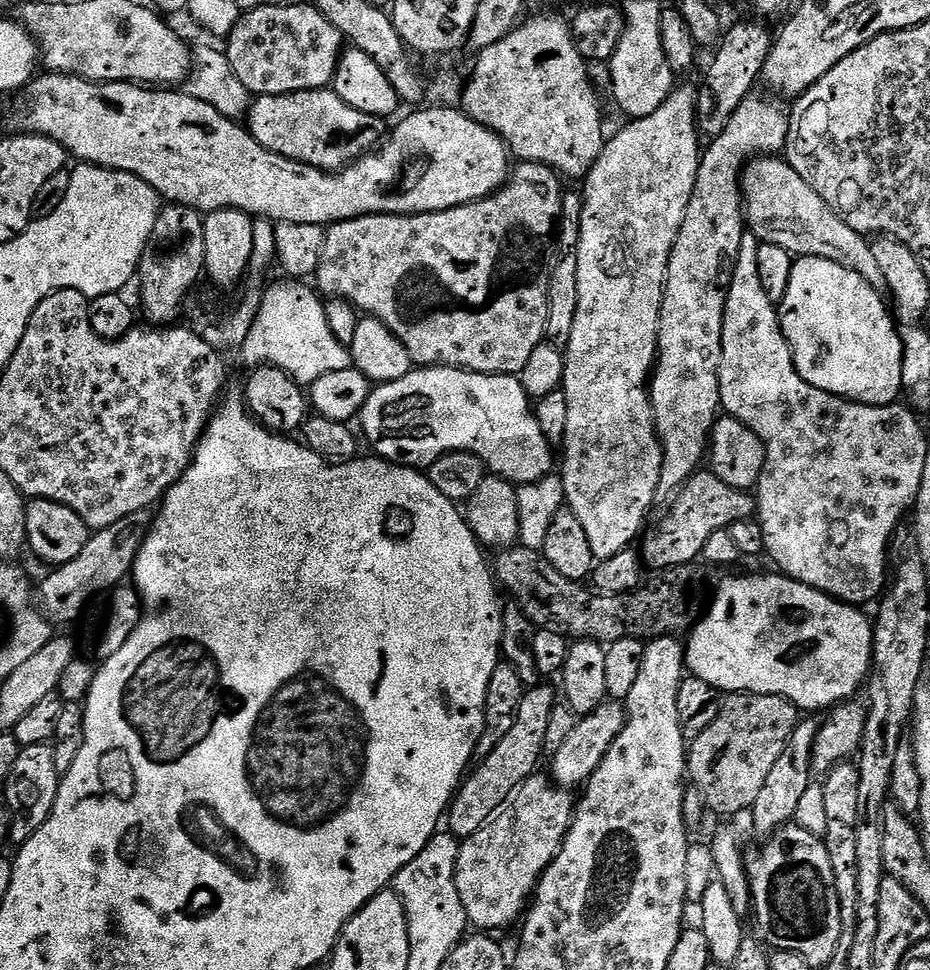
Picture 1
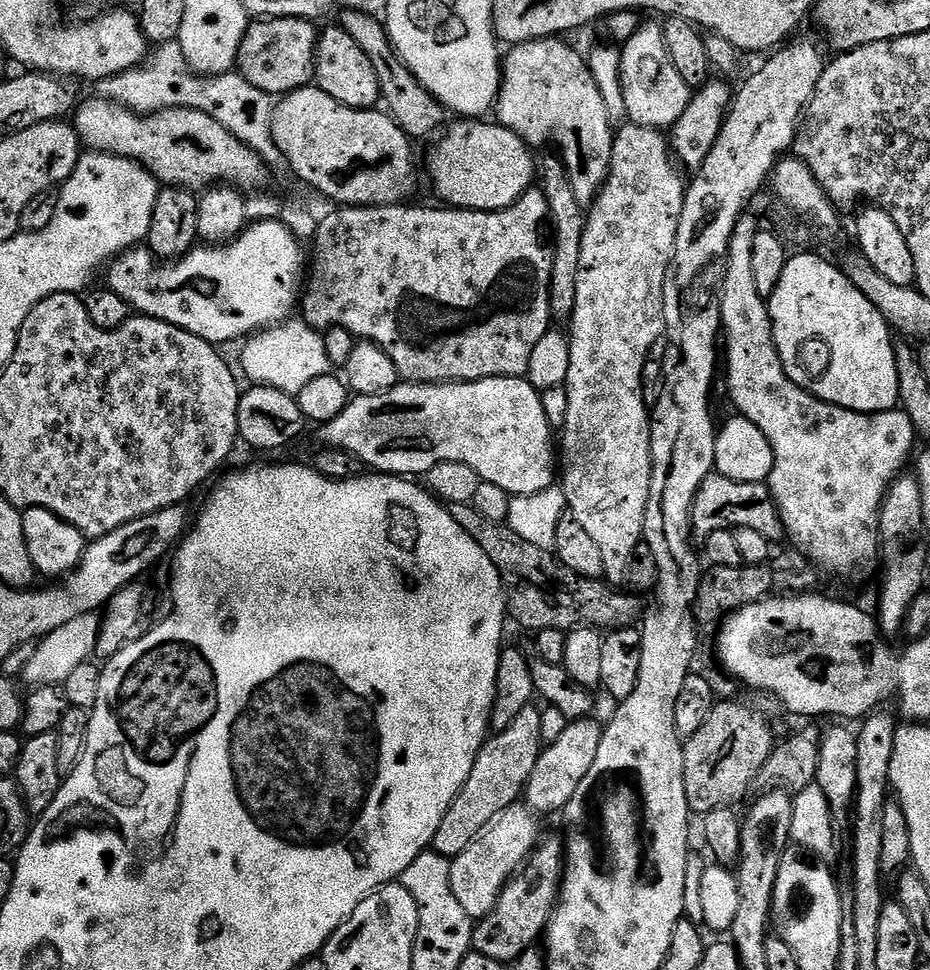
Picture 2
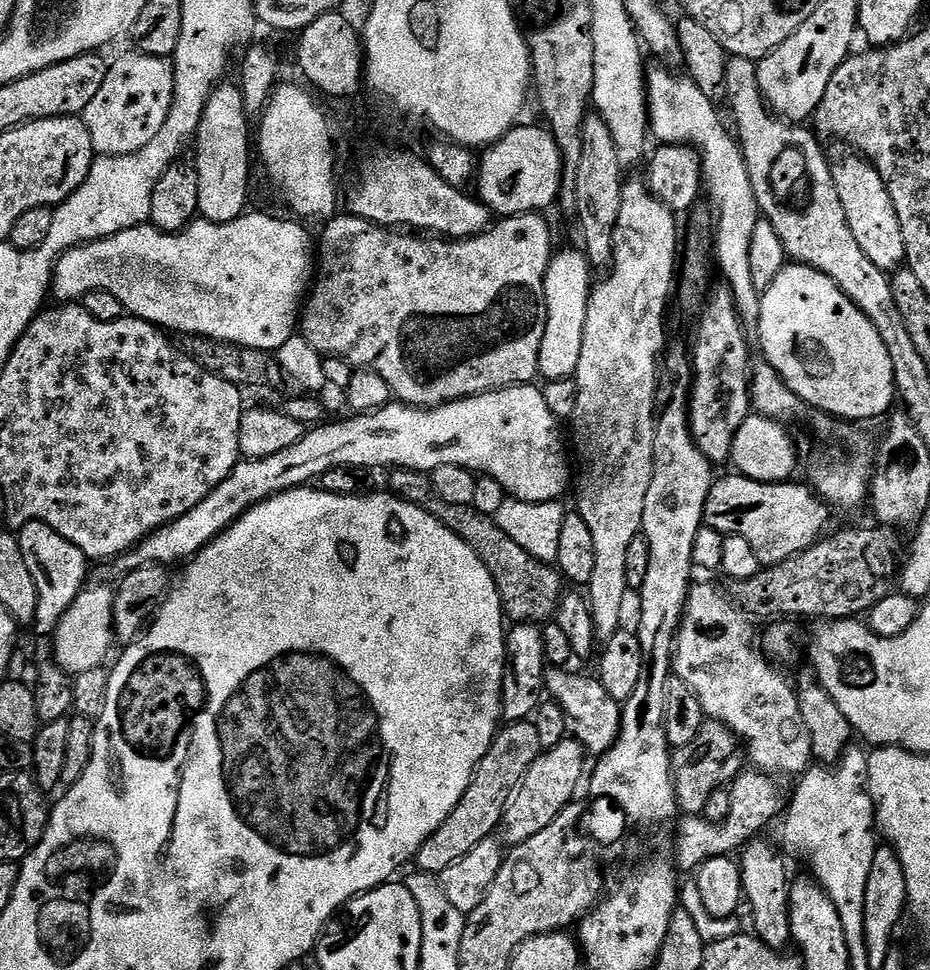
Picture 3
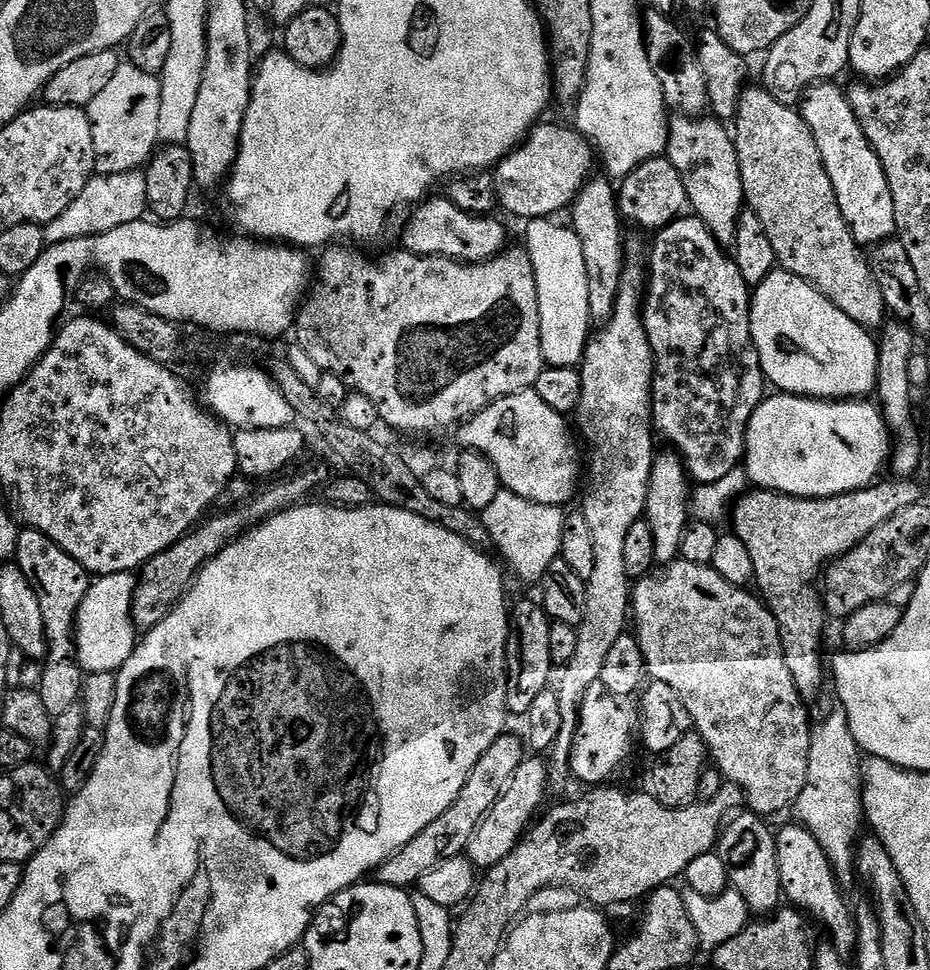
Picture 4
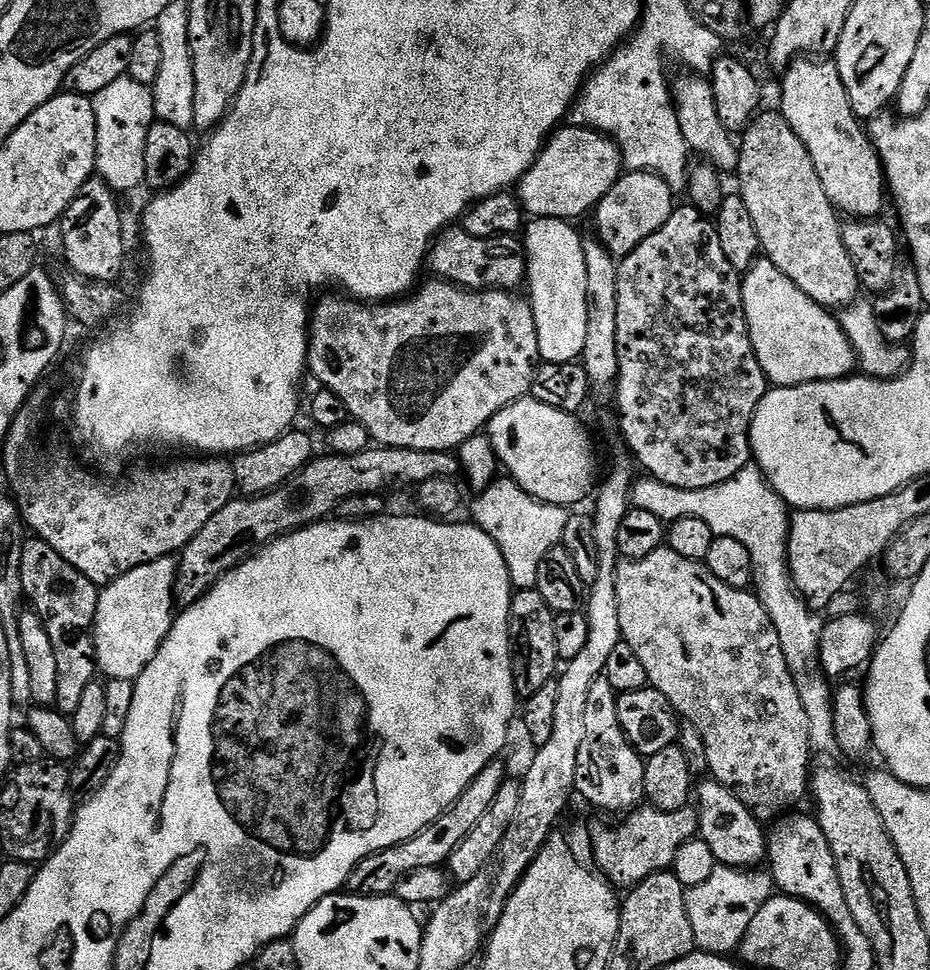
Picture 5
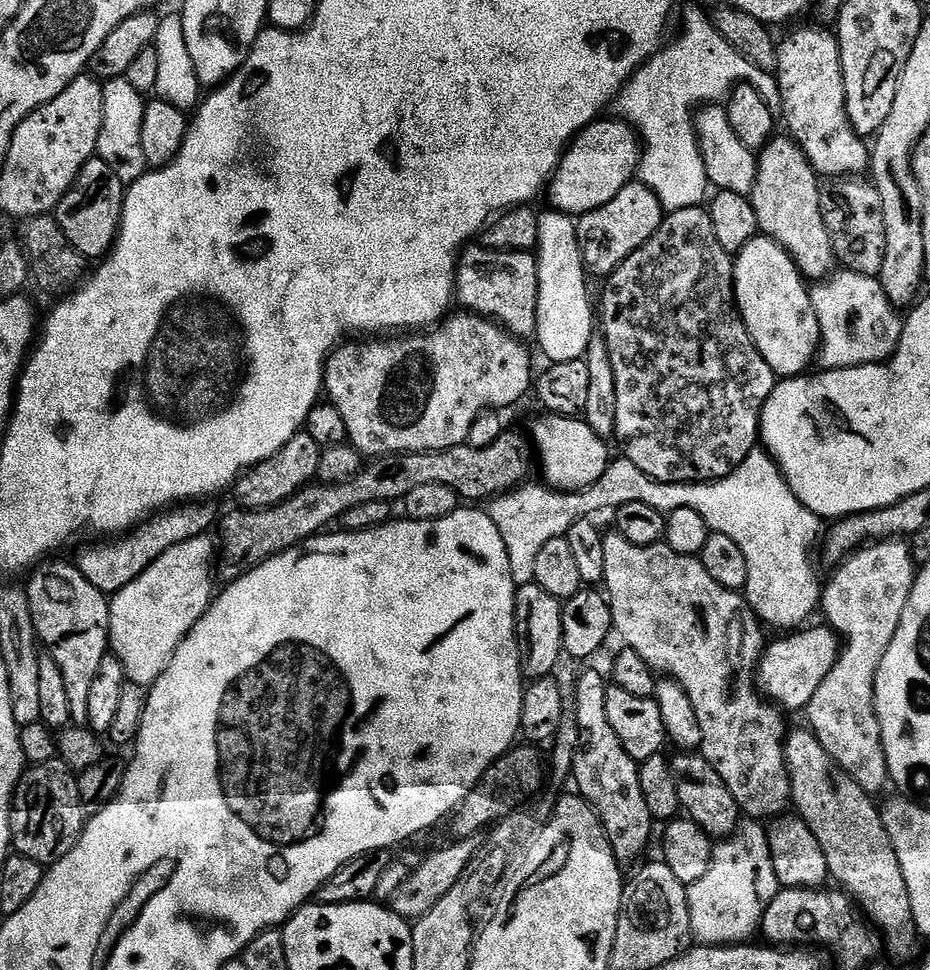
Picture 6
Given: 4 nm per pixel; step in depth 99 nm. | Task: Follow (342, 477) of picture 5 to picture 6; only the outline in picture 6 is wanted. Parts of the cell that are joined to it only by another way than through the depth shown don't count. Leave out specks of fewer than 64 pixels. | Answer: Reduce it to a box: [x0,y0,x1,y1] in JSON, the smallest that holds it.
[218,431,534,582]

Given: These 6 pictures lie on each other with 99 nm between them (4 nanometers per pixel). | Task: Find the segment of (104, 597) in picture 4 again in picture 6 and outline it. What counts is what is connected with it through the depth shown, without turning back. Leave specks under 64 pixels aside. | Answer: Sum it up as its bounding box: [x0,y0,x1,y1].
[108,534,218,686]

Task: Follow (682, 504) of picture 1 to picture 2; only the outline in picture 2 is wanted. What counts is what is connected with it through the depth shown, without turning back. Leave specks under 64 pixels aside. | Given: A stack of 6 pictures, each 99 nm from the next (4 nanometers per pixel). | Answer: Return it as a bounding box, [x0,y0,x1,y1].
[692,474,782,542]

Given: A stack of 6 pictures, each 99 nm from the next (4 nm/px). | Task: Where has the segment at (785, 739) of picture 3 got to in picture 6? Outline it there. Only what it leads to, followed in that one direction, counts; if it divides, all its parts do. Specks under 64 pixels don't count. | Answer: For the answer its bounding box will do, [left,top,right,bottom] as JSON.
[604,530,792,822]

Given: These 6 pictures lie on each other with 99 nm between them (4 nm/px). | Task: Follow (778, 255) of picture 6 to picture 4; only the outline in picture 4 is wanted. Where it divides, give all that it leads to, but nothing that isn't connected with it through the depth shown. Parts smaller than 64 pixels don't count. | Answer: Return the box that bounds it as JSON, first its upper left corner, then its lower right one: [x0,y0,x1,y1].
[752,270,878,400]

